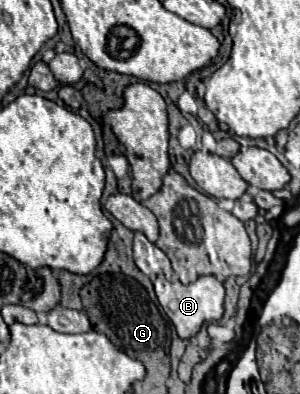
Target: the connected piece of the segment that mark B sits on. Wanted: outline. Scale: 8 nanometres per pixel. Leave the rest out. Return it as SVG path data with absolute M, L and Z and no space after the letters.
M156 276L154 290L156 290L160 306L164 308L166 316L172 320L180 338L196 336L204 322L216 322L224 314L226 288L214 276L202 276L200 280L196 280L194 284L188 284L188 286L184 286L180 280L166 280L164 276Z

